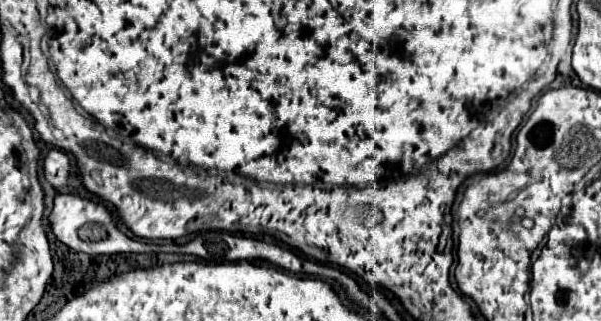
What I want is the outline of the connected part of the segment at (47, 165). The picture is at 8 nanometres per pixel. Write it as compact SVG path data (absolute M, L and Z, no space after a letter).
M53 148L53 150L45 152L45 156L43 156L43 170L45 170L45 178L51 186L63 188L63 186L67 186L67 182L71 178L73 166L65 152Z

